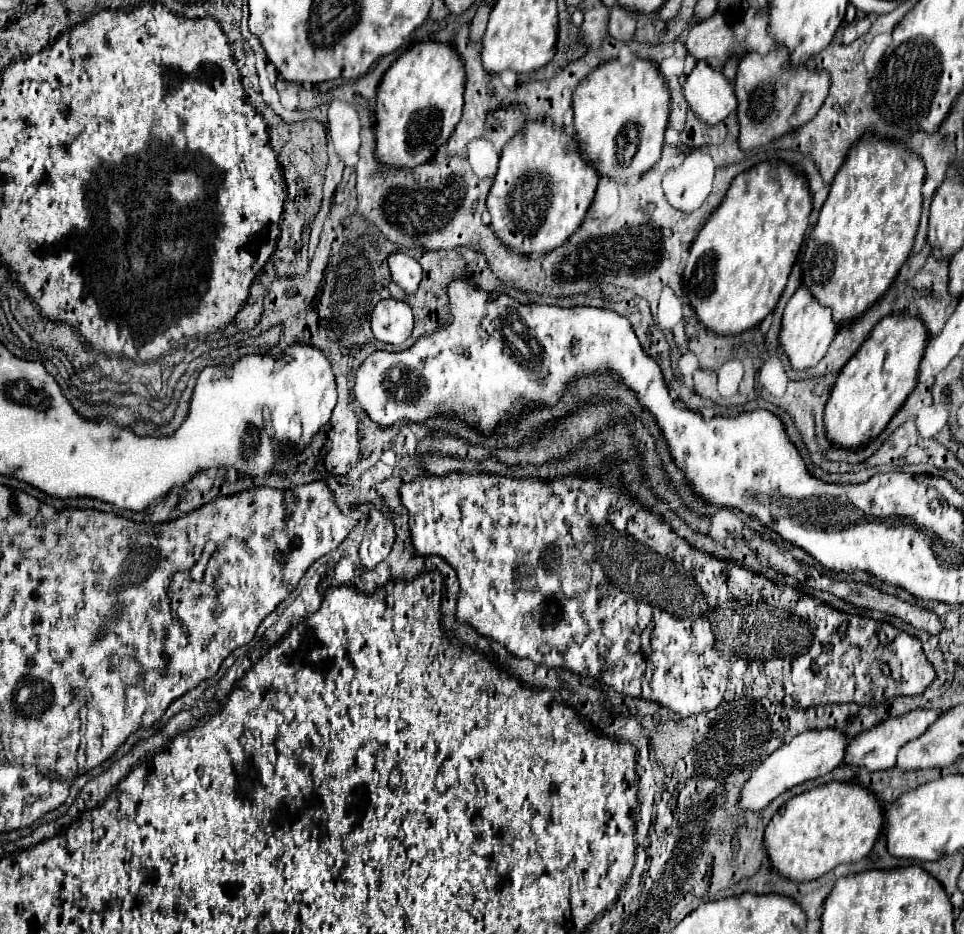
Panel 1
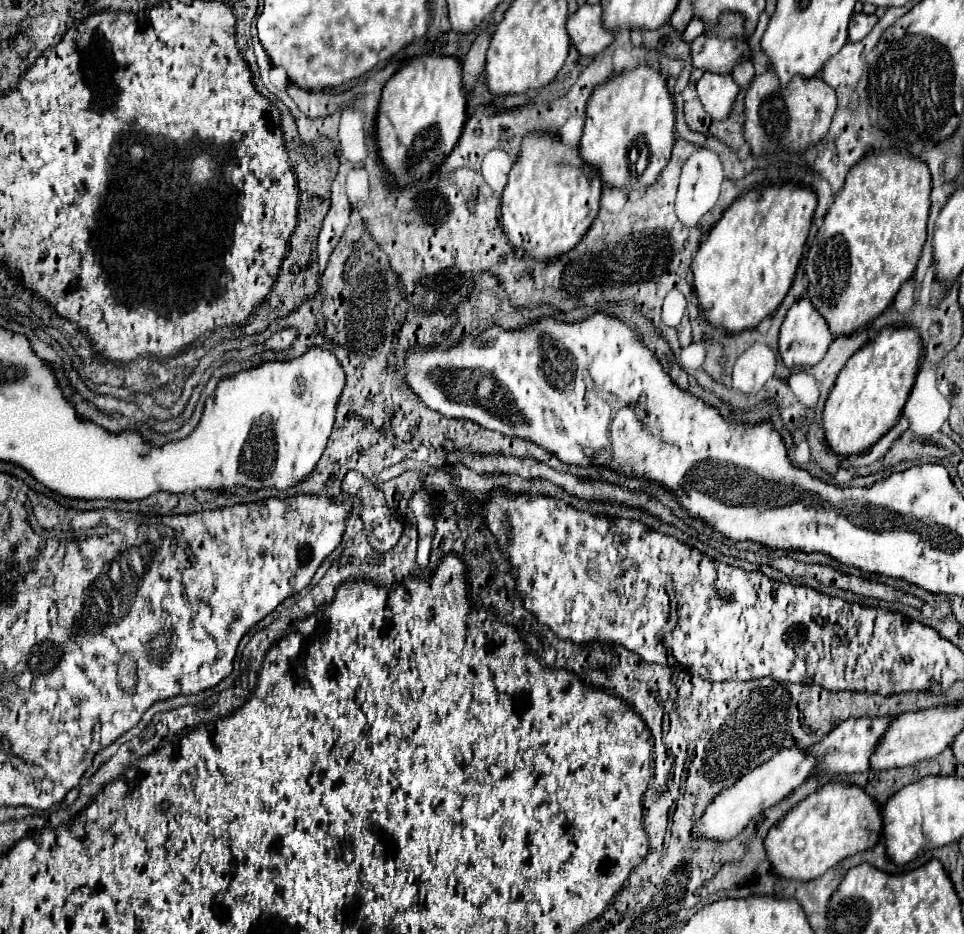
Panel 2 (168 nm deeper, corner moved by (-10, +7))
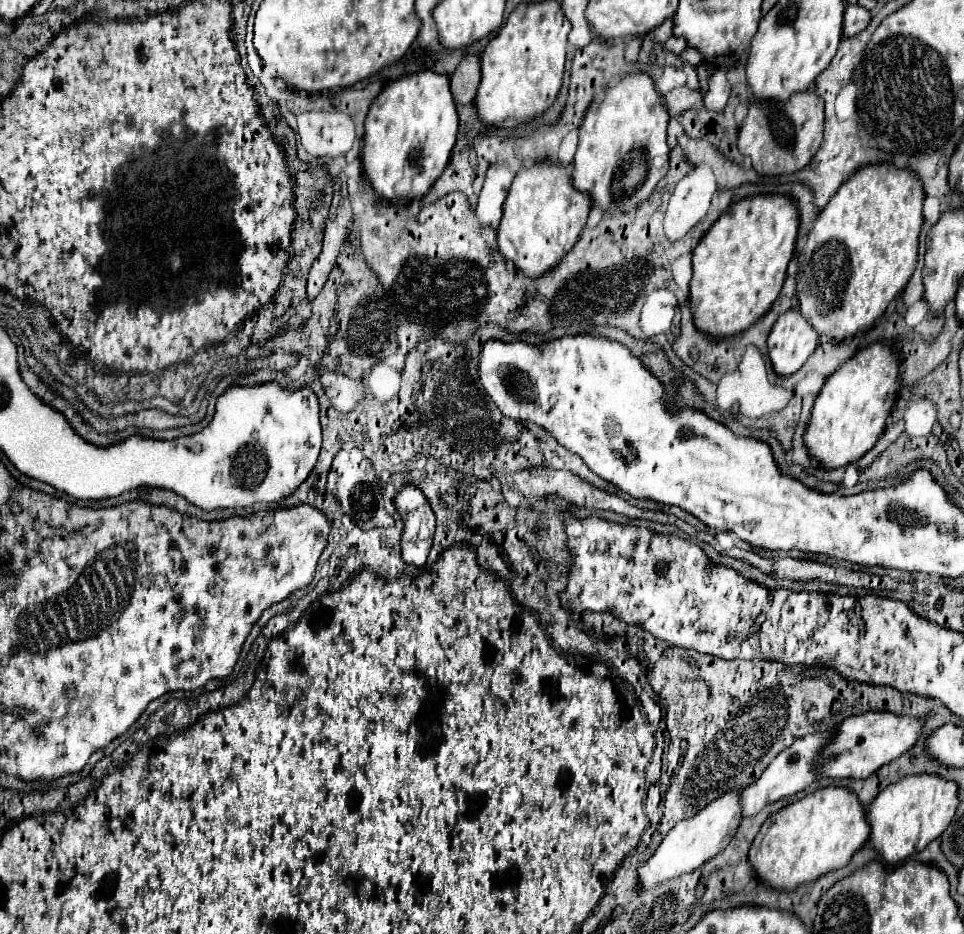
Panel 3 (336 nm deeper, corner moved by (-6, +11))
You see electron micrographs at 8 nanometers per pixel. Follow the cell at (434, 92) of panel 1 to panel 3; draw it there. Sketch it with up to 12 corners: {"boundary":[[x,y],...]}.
{"boundary":[[418,71],[370,105],[362,167],[410,203],[444,171],[450,79]]}

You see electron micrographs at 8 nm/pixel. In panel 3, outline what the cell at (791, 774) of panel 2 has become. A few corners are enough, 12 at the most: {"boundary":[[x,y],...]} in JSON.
{"boundary":[[730,789],[668,831],[638,869],[652,887],[720,853],[742,821]]}

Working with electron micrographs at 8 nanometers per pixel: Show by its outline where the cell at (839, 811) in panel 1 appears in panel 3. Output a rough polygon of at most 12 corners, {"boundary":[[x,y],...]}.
{"boundary":[[826,787],[770,815],[748,857],[794,889],[844,867],[870,827]]}

